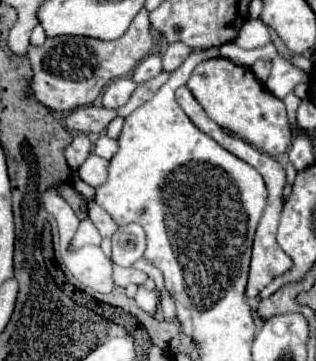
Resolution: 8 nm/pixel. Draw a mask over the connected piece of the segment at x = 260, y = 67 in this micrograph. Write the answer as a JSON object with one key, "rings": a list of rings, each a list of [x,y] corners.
{"rings":[[[258,59],[258,61],[250,67],[250,71],[254,73],[254,77],[256,77],[260,83],[266,83],[266,79],[268,79],[268,75],[270,75],[270,67],[272,67],[272,61]]]}

